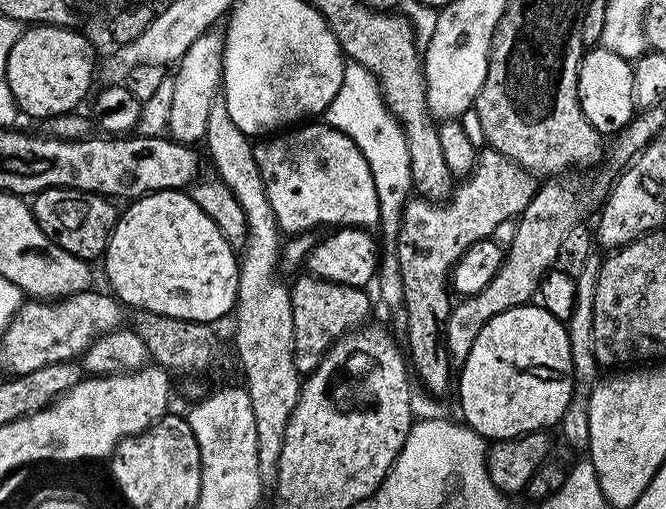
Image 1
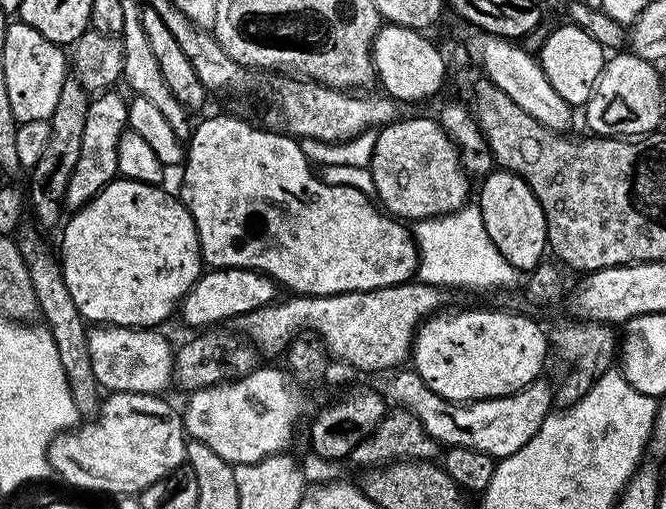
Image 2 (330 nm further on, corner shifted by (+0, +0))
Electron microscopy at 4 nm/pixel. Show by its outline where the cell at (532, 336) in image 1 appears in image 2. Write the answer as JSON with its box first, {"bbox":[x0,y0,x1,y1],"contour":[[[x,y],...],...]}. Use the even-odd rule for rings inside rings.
{"bbox":[410,308,550,404],"contour":[[[464,308],[461,312],[448,312],[441,310],[435,316],[428,317],[419,328],[416,329],[416,338],[412,342],[412,354],[410,357],[411,367],[422,378],[422,382],[434,394],[438,394],[447,400],[455,400],[457,404],[467,404],[473,400],[493,400],[499,396],[509,396],[515,392],[520,392],[527,384],[533,384],[541,375],[544,368],[544,359],[550,356],[550,340],[534,321],[528,316],[519,316],[516,312],[491,312],[488,308]]]}

